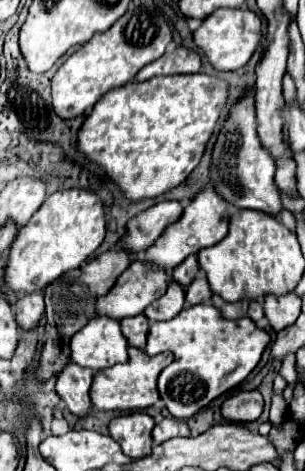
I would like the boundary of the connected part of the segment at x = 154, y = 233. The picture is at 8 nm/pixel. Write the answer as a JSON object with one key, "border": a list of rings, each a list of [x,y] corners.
{"border":[[[177,200],[159,202],[149,210],[137,214],[127,224],[127,234],[123,244],[125,250],[131,250],[135,256],[139,256],[165,232],[169,224],[177,222],[181,214],[183,214],[183,206]]]}

